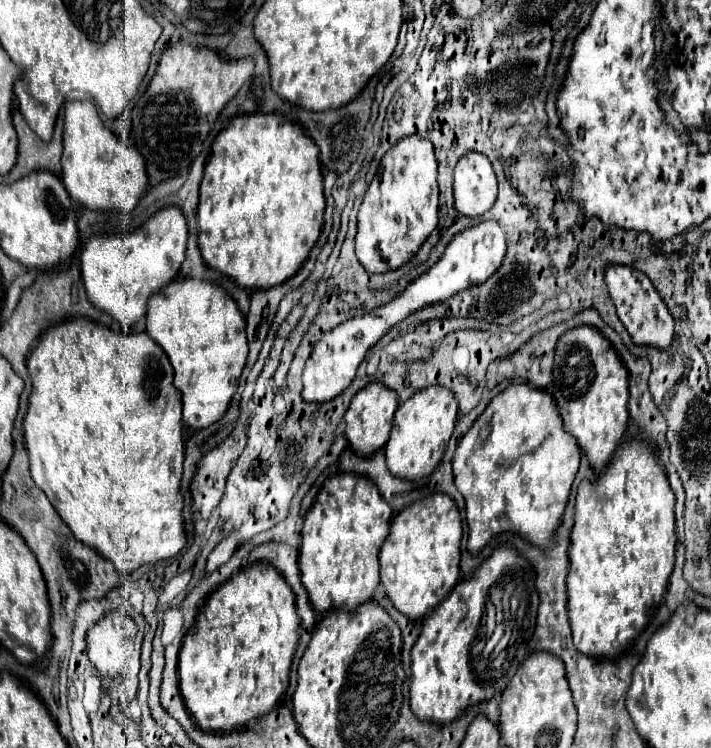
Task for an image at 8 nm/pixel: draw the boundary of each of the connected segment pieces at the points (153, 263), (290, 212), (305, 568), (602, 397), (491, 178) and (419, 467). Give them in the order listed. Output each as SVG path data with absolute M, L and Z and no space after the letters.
M161 208L137 232L91 236L81 248L81 276L89 302L110 314L123 328L145 316L151 294L169 284L185 260L187 222L181 208Z
M245 114L217 134L211 156L201 180L201 198L197 208L199 250L205 264L231 276L247 290L273 288L293 276L309 250L315 246L323 226L325 198L319 148L303 126L285 120L279 114Z
M337 474L325 480L323 488L319 490L313 506L303 518L303 530L301 530L301 544L299 544L299 570L301 570L301 582L305 590L309 592L309 600L315 610L327 612L327 610L343 610L351 612L359 604L367 602L373 594L373 590L379 584L379 562L377 554L387 538L389 532L389 520L391 520L391 508L381 498L379 488L367 478L359 474Z
M577 326L557 340L551 396L559 408L565 430L577 440L591 466L597 472L603 470L627 430L629 384L627 368L597 328Z
M465 152L455 166L455 210L463 216L485 214L497 198L497 178L485 154Z
M431 386L417 392L417 396L411 396L395 412L391 436L385 444L387 468L395 476L405 480L417 480L431 474L445 454L447 442L455 428L455 420L457 420L457 398L447 388Z

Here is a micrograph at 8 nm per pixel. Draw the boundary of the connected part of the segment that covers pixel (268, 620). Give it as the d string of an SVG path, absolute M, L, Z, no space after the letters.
M255 562L251 566L245 566L243 570L239 570L235 576L231 576L231 580L227 580L225 584L221 584L221 588L217 588L215 592L209 594L205 606L203 606L203 612L197 616L195 620L195 626L193 626L193 632L185 636L183 640L183 646L179 650L179 660L177 660L177 672L179 672L179 690L181 690L181 696L185 700L185 706L187 710L191 712L191 716L195 718L197 726L205 732L213 730L213 732L231 732L231 730L239 730L243 728L245 724L257 720L259 716L271 712L283 698L283 692L287 690L289 686L289 668L291 668L291 660L293 660L293 654L295 654L295 648L297 648L297 642L299 642L299 616L295 612L295 596L293 596L293 590L289 588L289 584L285 582L285 578L271 566L271 564L265 564L265 562Z

